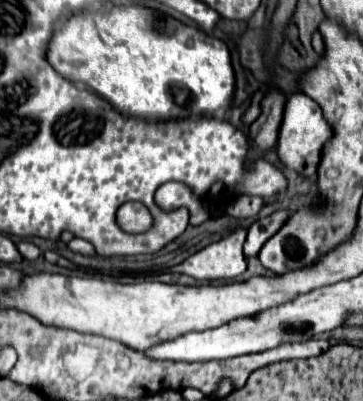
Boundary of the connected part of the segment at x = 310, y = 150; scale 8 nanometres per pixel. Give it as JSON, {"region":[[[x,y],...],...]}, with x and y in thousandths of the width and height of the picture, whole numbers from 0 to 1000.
{"region":[[[810,232],[788,252],[782,297],[777,297],[777,317],[771,317],[771,347],[766,347],[766,387],[771,387],[777,406],[788,406],[793,416],[815,421],[821,431],[832,431],[843,441],[860,441],[876,421],[887,372],[909,352],[915,337],[920,337],[915,317],[904,312],[882,262],[871,252],[860,252],[860,242],[843,242],[837,232]]]}

